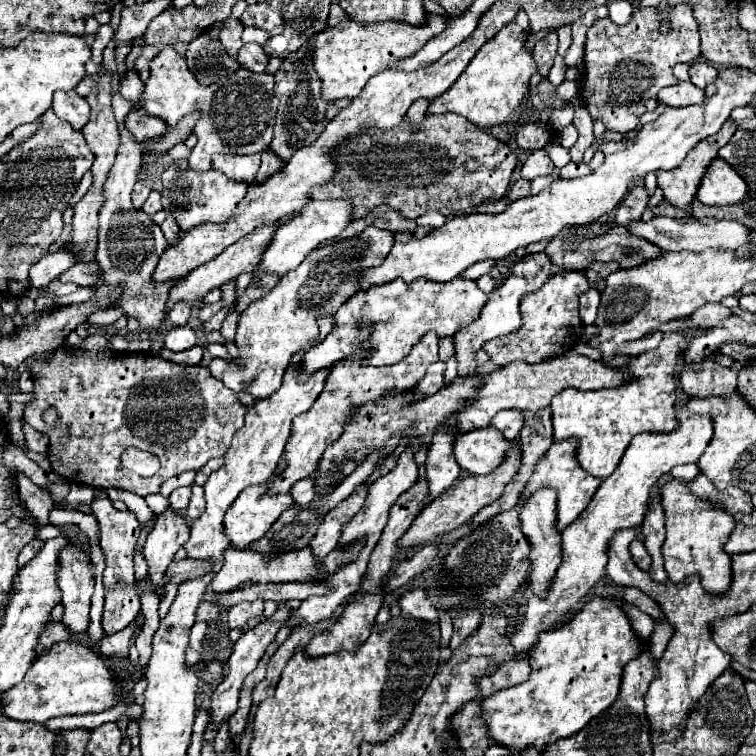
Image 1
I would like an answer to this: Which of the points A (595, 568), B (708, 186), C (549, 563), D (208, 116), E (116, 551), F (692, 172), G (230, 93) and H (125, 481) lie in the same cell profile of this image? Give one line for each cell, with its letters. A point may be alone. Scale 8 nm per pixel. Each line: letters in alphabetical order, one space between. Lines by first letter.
A
B
C
D G
E
F
H

